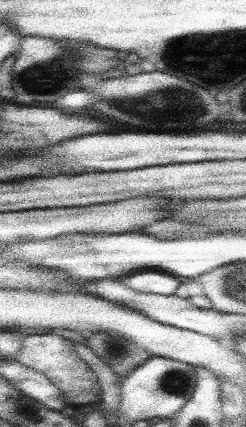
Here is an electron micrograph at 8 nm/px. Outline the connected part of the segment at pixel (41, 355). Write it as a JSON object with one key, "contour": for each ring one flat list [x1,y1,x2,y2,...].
{"contour":[[47,333,43,337,27,335,16,358,21,365,45,373,64,393,68,410,77,405,98,404,102,397,102,389,97,374,77,355,76,347,77,343,73,339,65,339,65,337,55,335,55,333]]}

